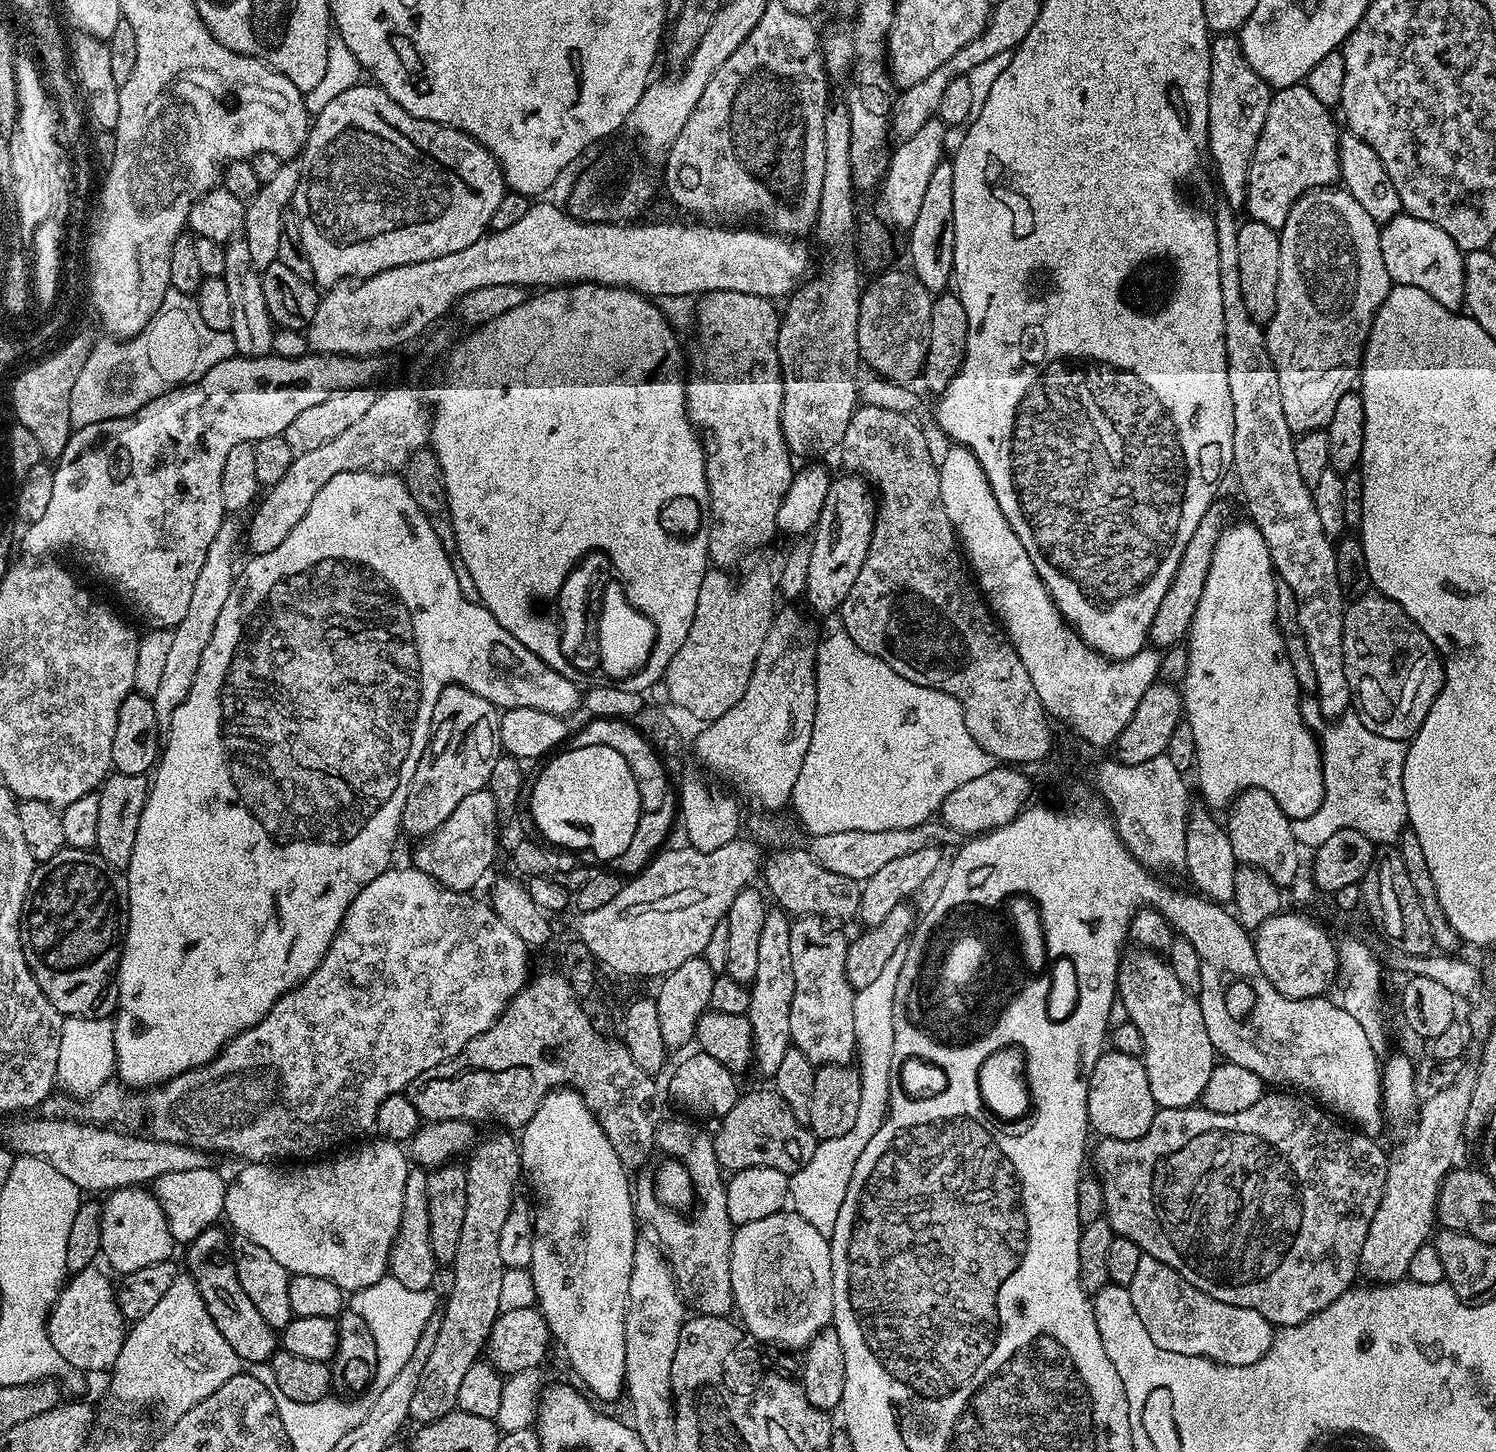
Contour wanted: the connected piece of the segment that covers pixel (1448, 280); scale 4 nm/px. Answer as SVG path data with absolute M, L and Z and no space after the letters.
M1407 214L1396 216L1389 224L1380 229L1380 245L1382 246L1382 262L1386 262L1386 274L1390 274L1393 284L1418 286L1418 290L1426 290L1430 298L1442 302L1452 312L1460 312L1464 308L1464 257L1460 247L1434 222L1422 222L1422 218L1414 218Z

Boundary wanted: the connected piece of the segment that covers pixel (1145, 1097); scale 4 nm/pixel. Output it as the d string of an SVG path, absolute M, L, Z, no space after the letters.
M1115 1050L1101 1051L1094 1062L1092 1076L1088 1079L1088 1122L1097 1137L1110 1140L1133 1140L1154 1122L1158 1105L1150 1094L1150 1078L1146 1078L1143 1059Z

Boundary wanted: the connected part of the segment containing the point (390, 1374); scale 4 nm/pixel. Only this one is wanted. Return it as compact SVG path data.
M385 1274L378 1282L374 1282L374 1286L366 1286L362 1290L351 1293L351 1311L362 1314L362 1318L366 1318L366 1324L370 1326L370 1334L374 1334L374 1342L378 1350L378 1366L374 1381L377 1389L381 1390L390 1386L390 1382L394 1382L394 1378L397 1377L398 1370L402 1370L402 1366L406 1366L406 1362L410 1362L410 1354L414 1354L414 1346L418 1346L418 1338L422 1338L422 1330L426 1326L426 1322L430 1322L430 1318L437 1315L438 1304L436 1308L434 1293L435 1291L432 1290L409 1290L390 1274Z

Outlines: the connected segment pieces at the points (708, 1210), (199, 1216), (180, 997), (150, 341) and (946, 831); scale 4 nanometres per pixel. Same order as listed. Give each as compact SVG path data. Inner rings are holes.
M671 1118L661 1121L656 1131L656 1146L663 1155L677 1159L683 1162L691 1174L691 1180L696 1188L696 1208L693 1211L693 1218L690 1221L682 1218L683 1216L675 1209L666 1208L656 1197L655 1179L646 1172L637 1181L635 1179L633 1187L633 1208L637 1219L644 1225L648 1224L654 1233L653 1237L661 1247L661 1251L668 1259L672 1274L676 1280L677 1288L680 1289L683 1299L691 1302L701 1315L705 1316L728 1316L735 1307L733 1298L733 1286L730 1282L730 1254L732 1253L734 1225L729 1218L729 1212L726 1208L726 1188L727 1183L724 1177L723 1169L714 1153L712 1136L709 1133L700 1132L692 1125L682 1120L671 1120Z
M209 1166L198 1170L174 1170L162 1174L154 1181L154 1194L166 1214L168 1229L177 1245L191 1244L194 1238L198 1238L198 1234L213 1227L219 1221L216 1219L224 1216L229 1181L223 1180L214 1168Z
M343 472L342 474L334 474L334 478L330 478L330 482L326 482L326 486L322 486L322 490L318 490L314 502L310 502L310 506L306 510L306 518L302 518L302 522L298 522L298 526L294 526L294 530L290 530L290 534L286 534L286 539L278 546L274 546L274 550L261 556L253 555L251 559L252 561L244 569L241 567L235 573L233 589L230 590L230 596L223 604L213 637L210 638L210 644L202 653L201 666L198 667L198 674L194 677L194 684L190 687L189 696L174 710L172 727L166 732L166 743L163 745L159 761L154 769L154 779L148 790L146 806L142 810L142 822L138 822L138 838L134 838L134 854L130 854L130 862L126 869L128 878L128 932L124 936L120 954L120 971L116 973L118 1007L114 1013L116 1025L114 1050L116 1051L115 1075L118 1077L119 1083L132 1090L148 1087L151 1089L153 1086L159 1086L172 1080L178 1074L189 1072L192 1068L200 1068L203 1064L211 1062L238 1034L242 1034L253 1028L258 1022L262 1022L262 1018L266 1018L266 1014L272 1011L274 1002L278 1002L278 998L285 996L290 989L303 984L305 978L324 961L326 950L330 946L334 934L340 929L340 923L346 910L350 910L350 902L354 902L354 898L358 898L361 890L370 886L370 882L374 882L374 878L378 878L378 874L382 874L393 863L392 843L395 842L396 835L401 835L402 832L400 819L402 818L402 810L406 806L406 794L410 790L414 770L428 746L428 737L432 734L434 706L444 688L450 684L461 684L463 688L468 688L474 694L486 698L500 710L505 708L533 708L534 710L546 710L546 714L565 718L571 717L571 712L575 708L579 709L582 704L581 689L576 689L576 684L572 681L571 675L558 674L558 670L554 670L549 664L542 662L542 658L538 658L530 649L522 646L522 642L518 642L518 638L514 638L514 634L510 634L510 630L503 628L494 618L494 614L490 614L490 610L485 608L483 604L462 598L462 590L458 587L456 574L457 565L454 563L453 557L444 549L442 542L438 542L438 534L434 534L434 526L429 513L422 511L418 502L414 502L414 498L410 498L410 490L406 490L403 479L399 475L392 472Z
M169 287L164 295L163 306L136 336L121 340L100 338L95 343L98 350L92 350L86 358L80 371L80 380L74 382L74 390L70 394L70 422L73 429L89 428L94 422L132 416L139 408L146 406L146 402L171 392L173 388L201 380L214 366L223 364L225 360L237 355L231 331L210 330L210 326L202 322L202 314L198 314L193 297L174 287Z
M940 820L924 821L916 827L899 828L898 830L864 831L844 830L831 834L812 836L808 842L808 849L820 865L826 870L833 871L844 878L857 882L870 879L886 866L887 862L894 862L895 858L905 857L916 850L950 848L961 843L961 833L949 828Z

